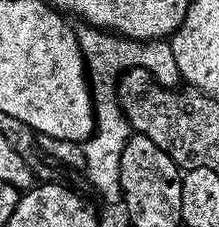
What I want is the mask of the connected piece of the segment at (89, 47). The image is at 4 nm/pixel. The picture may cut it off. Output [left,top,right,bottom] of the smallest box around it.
[74,21,181,206]

